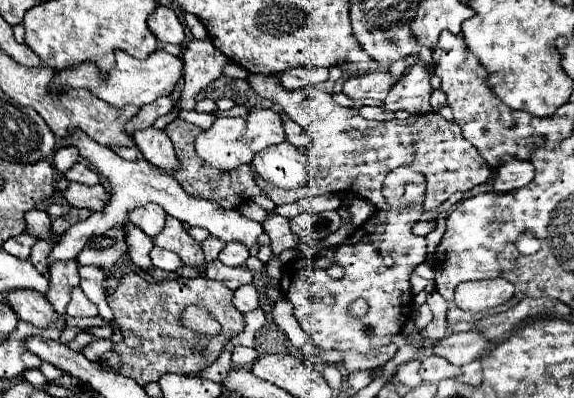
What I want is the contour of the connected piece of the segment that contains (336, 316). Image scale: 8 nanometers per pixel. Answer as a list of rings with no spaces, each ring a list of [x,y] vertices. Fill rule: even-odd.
[[[407,167],[395,169],[383,181],[383,195],[385,195],[385,199],[387,199],[391,209],[377,211],[367,223],[357,227],[353,235],[349,235],[341,245],[337,245],[333,259],[317,259],[317,261],[313,261],[313,259],[293,259],[287,265],[283,265],[281,293],[285,295],[285,299],[289,299],[295,305],[295,317],[297,317],[299,325],[303,327],[303,331],[307,333],[307,337],[309,339],[345,339],[345,347],[323,347],[323,349],[369,351],[369,349],[375,349],[375,347],[389,345],[391,343],[391,335],[401,333],[401,327],[407,323],[407,319],[411,319],[411,313],[413,313],[413,293],[411,293],[411,285],[409,285],[409,275],[411,275],[415,265],[421,265],[421,263],[427,261],[427,239],[425,237],[417,237],[411,231],[413,225],[423,215],[423,211],[421,211],[423,207],[419,207],[419,205],[425,199],[425,175],[421,175],[419,171],[407,169]],[[403,203],[415,203],[417,207],[415,209],[399,209]],[[387,255],[393,255],[395,259],[401,259],[401,261],[397,261],[395,267],[387,269],[387,267],[383,267],[383,257],[387,257]],[[331,261],[339,263],[345,269],[345,277],[343,279],[335,281],[327,273],[315,273],[313,265],[315,267],[325,267]],[[319,289],[331,289],[335,293],[335,303],[331,307],[323,309],[321,303],[311,301],[311,293],[317,293]],[[355,299],[363,299],[369,305],[369,311],[367,311],[367,315],[363,319],[351,317],[347,313],[349,305]]]

